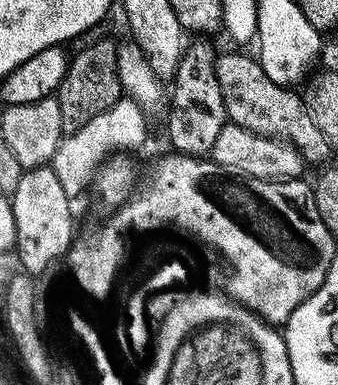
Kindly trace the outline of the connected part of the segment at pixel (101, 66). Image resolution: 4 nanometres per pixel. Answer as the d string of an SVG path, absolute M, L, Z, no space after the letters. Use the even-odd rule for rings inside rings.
M92 41L85 49L78 50L76 57L74 53L69 60L66 75L54 94L62 114L62 131L66 135L82 131L82 127L86 127L86 123L90 123L94 115L102 115L122 97L118 75L119 54L117 42Z

